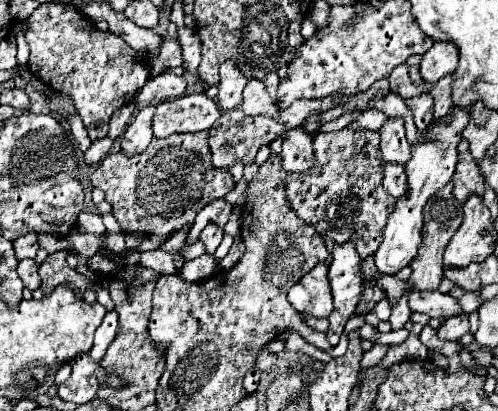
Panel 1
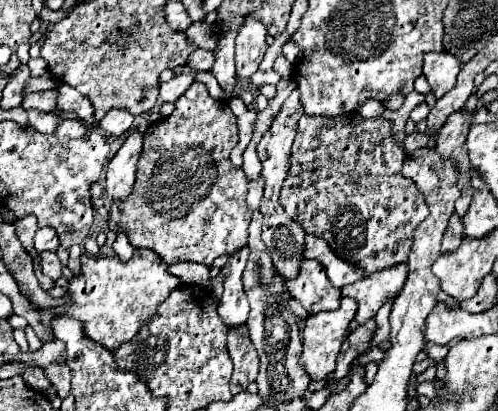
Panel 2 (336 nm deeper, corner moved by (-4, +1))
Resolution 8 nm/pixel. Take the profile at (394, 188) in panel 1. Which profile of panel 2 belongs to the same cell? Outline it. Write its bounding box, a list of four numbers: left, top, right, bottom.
[442,213,464,253]

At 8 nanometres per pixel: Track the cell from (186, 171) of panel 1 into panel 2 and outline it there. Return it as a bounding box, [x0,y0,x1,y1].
[110,83,250,265]

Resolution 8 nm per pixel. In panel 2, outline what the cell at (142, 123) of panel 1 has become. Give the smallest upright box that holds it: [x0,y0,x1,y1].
[106,131,142,199]

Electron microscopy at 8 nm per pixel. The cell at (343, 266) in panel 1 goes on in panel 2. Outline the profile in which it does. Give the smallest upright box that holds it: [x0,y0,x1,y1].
[302,297,356,381]

